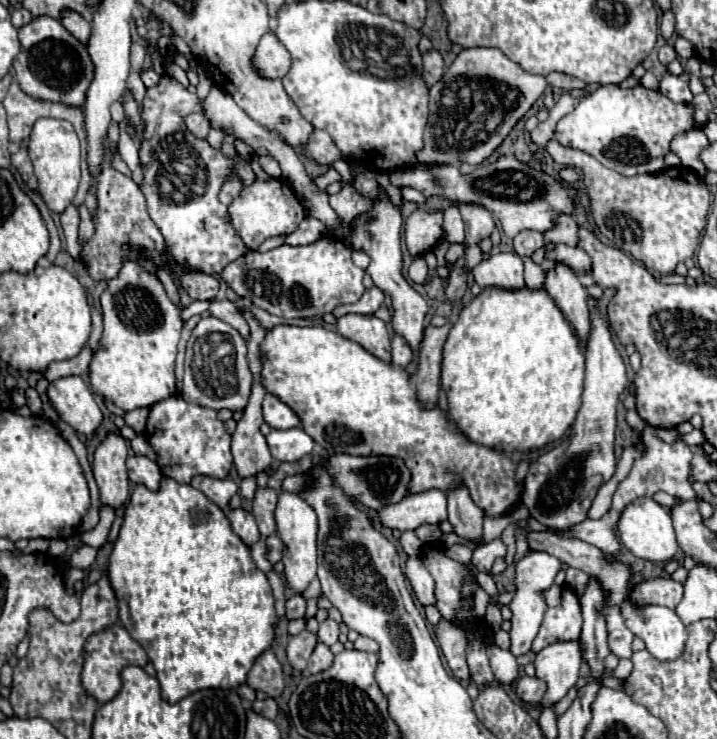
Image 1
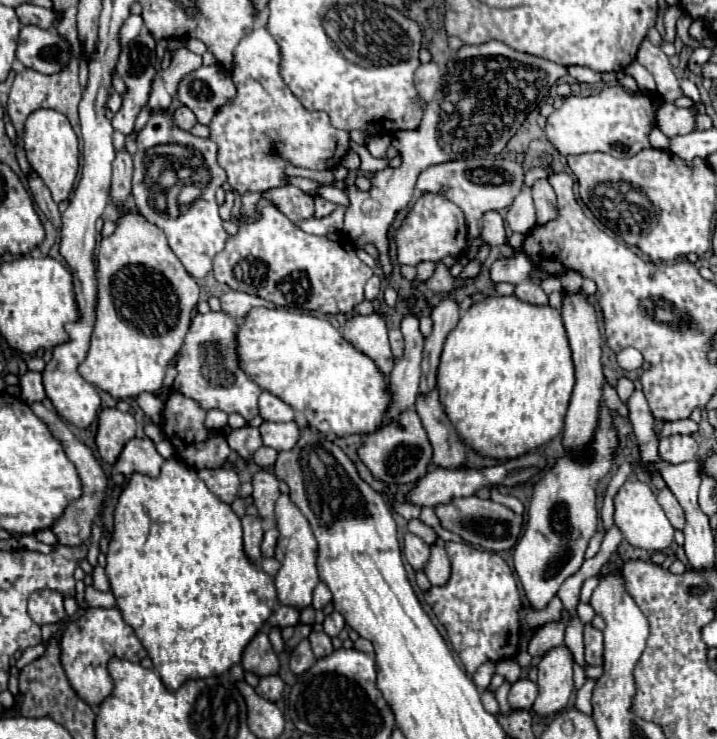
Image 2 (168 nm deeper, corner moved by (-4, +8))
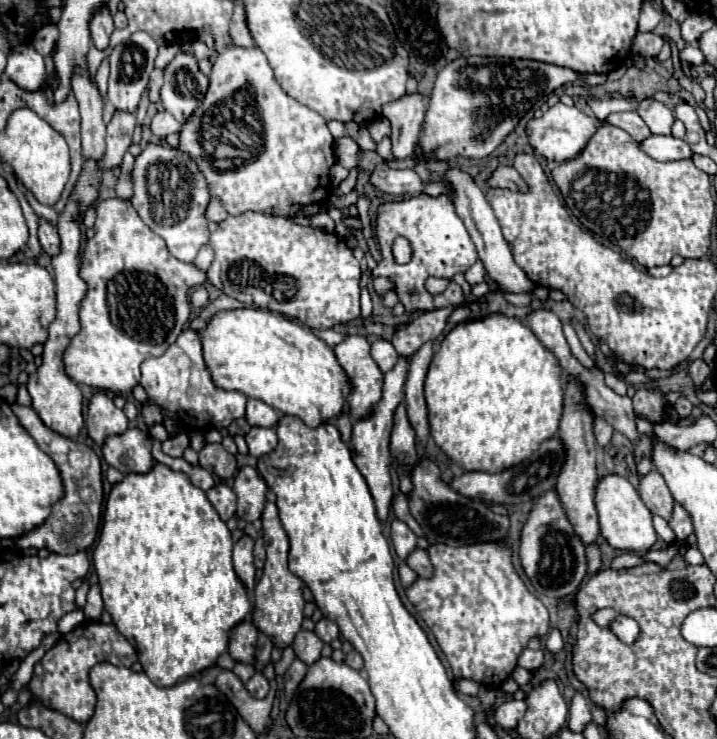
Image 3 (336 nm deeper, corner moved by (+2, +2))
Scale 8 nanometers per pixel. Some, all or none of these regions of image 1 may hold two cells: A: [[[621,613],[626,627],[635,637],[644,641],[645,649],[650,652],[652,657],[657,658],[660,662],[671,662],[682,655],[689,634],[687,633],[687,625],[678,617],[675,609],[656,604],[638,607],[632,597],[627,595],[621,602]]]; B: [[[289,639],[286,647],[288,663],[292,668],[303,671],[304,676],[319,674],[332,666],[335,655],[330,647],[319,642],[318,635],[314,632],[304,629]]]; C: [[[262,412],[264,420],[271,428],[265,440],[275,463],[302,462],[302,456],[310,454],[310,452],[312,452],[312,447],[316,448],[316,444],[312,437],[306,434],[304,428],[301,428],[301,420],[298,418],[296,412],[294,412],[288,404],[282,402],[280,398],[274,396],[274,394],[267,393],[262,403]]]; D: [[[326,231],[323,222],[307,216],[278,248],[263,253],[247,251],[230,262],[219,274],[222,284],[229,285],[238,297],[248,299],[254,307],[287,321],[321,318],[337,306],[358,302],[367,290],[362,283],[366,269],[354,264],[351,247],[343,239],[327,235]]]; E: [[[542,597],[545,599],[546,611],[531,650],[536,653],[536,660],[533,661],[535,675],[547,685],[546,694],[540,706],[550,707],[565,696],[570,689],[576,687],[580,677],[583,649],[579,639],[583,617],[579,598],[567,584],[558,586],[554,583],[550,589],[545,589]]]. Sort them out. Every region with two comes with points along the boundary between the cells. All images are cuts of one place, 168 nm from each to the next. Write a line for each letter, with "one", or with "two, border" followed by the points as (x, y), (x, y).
A: one
B: two, border (318, 640), (308, 658), (304, 671)
C: two, border (300, 427), (285, 429), (271, 429)
D: two, border (326, 235), (324, 234), (303, 245), (283, 245)
E: two, border (578, 639), (559, 639), (548, 643), (536, 653)

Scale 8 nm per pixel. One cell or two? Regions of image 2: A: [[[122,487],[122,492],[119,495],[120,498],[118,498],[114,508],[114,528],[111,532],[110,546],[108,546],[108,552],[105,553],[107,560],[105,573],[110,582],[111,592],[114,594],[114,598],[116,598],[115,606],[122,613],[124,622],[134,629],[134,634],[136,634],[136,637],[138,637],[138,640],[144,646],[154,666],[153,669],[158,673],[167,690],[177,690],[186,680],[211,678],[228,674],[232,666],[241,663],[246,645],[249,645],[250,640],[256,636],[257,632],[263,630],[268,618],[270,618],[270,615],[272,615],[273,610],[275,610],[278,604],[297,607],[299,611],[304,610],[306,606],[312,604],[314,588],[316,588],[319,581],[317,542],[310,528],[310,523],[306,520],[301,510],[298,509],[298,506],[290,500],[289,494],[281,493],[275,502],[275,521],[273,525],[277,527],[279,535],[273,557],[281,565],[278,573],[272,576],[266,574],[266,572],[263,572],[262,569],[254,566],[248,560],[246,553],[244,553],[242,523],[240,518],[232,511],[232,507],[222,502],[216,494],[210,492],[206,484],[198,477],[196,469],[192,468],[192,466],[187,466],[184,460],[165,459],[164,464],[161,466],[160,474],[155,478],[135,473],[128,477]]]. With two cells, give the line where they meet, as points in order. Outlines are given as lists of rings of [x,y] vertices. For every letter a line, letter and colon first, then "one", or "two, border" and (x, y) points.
A: two, border (273, 576), (273, 585), (278, 603)

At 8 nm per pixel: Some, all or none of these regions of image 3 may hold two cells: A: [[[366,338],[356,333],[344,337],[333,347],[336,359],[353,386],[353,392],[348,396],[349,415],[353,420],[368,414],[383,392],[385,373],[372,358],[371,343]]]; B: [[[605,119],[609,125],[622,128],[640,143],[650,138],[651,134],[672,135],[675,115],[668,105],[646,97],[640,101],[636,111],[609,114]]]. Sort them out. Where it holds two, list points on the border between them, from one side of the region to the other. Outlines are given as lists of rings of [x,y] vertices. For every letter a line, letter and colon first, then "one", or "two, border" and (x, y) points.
A: one
B: two, border (636, 111), (644, 122), (652, 133)

